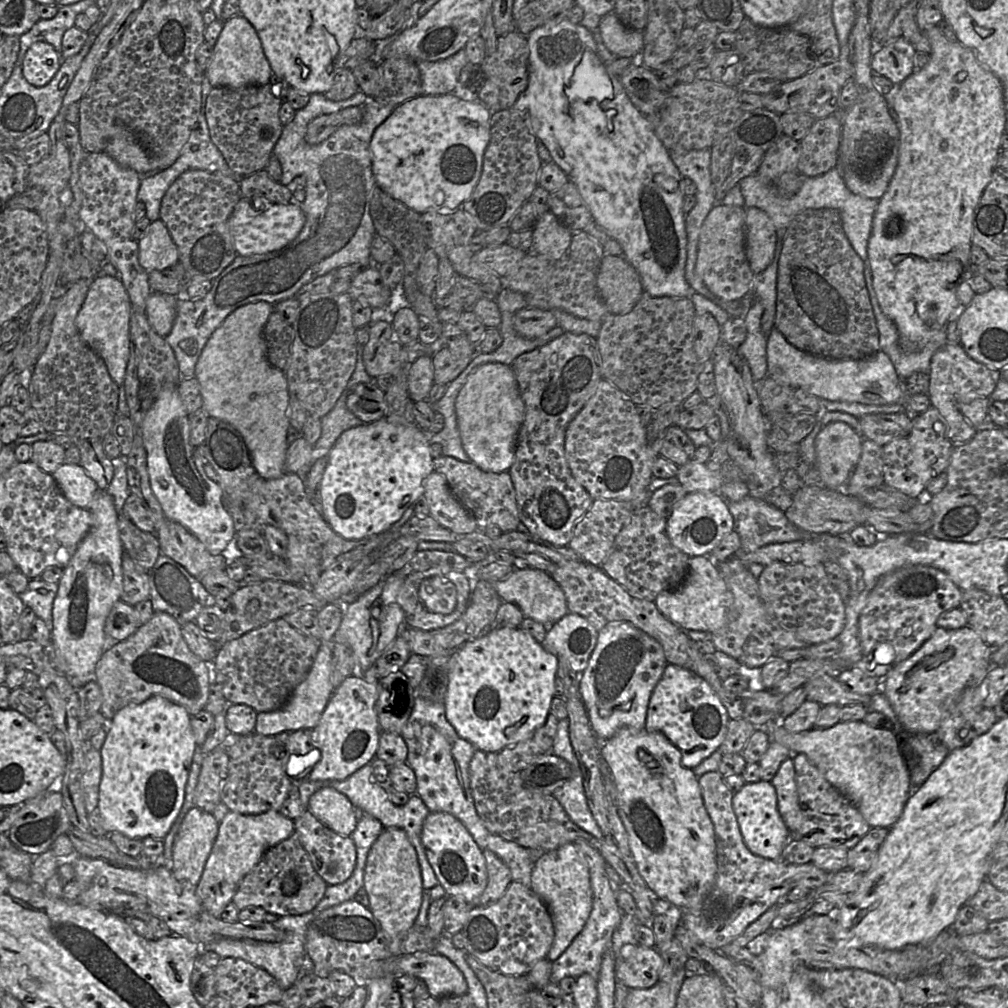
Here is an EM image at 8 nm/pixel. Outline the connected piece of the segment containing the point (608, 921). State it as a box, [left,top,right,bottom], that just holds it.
[550,870,622,984]

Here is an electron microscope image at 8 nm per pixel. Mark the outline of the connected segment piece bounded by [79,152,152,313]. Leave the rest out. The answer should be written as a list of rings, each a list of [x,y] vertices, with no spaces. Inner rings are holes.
[[[105,152],[87,154],[79,174],[82,191],[80,217],[84,230],[93,232],[104,244],[106,260],[118,271],[118,277],[128,293],[132,309],[146,313],[146,301],[152,290],[148,282],[148,272],[138,261],[138,241],[134,238],[136,223],[133,219],[142,177],[133,169],[117,163]]]

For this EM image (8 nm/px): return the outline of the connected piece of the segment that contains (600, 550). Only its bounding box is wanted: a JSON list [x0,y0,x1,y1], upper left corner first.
[569,500,634,567]

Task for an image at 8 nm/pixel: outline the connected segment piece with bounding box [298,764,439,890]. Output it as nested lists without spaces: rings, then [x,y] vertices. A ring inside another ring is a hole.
[[[371,764],[362,766],[344,780],[315,781],[305,777],[303,780],[300,780],[298,787],[299,798],[306,807],[312,794],[321,788],[331,787],[347,796],[354,807],[358,807],[363,812],[369,813],[376,817],[382,823],[383,827],[386,828],[395,826],[403,829],[407,834],[409,841],[416,850],[419,866],[421,869],[423,889],[430,890],[439,883],[434,870],[427,859],[423,844],[421,842],[423,822],[430,811],[417,794],[410,795],[408,802],[402,806],[393,804],[390,801],[386,790],[380,784],[375,782]]]

